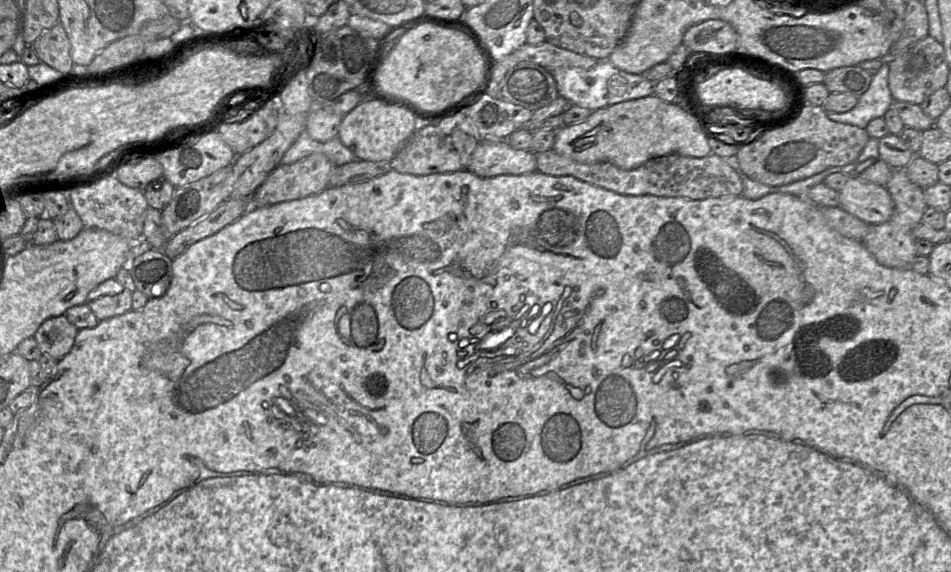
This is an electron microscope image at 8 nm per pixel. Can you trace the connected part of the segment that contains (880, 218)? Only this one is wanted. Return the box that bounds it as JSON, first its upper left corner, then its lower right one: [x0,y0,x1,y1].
[838,175,894,224]

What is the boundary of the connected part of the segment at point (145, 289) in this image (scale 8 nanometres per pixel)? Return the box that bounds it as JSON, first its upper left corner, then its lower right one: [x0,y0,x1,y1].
[128,249,172,298]

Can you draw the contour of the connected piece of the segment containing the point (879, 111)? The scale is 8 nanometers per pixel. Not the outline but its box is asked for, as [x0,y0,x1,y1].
[826,59,894,128]

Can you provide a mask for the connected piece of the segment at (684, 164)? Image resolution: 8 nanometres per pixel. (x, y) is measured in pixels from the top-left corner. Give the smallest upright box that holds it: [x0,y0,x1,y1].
[536,149,743,200]

